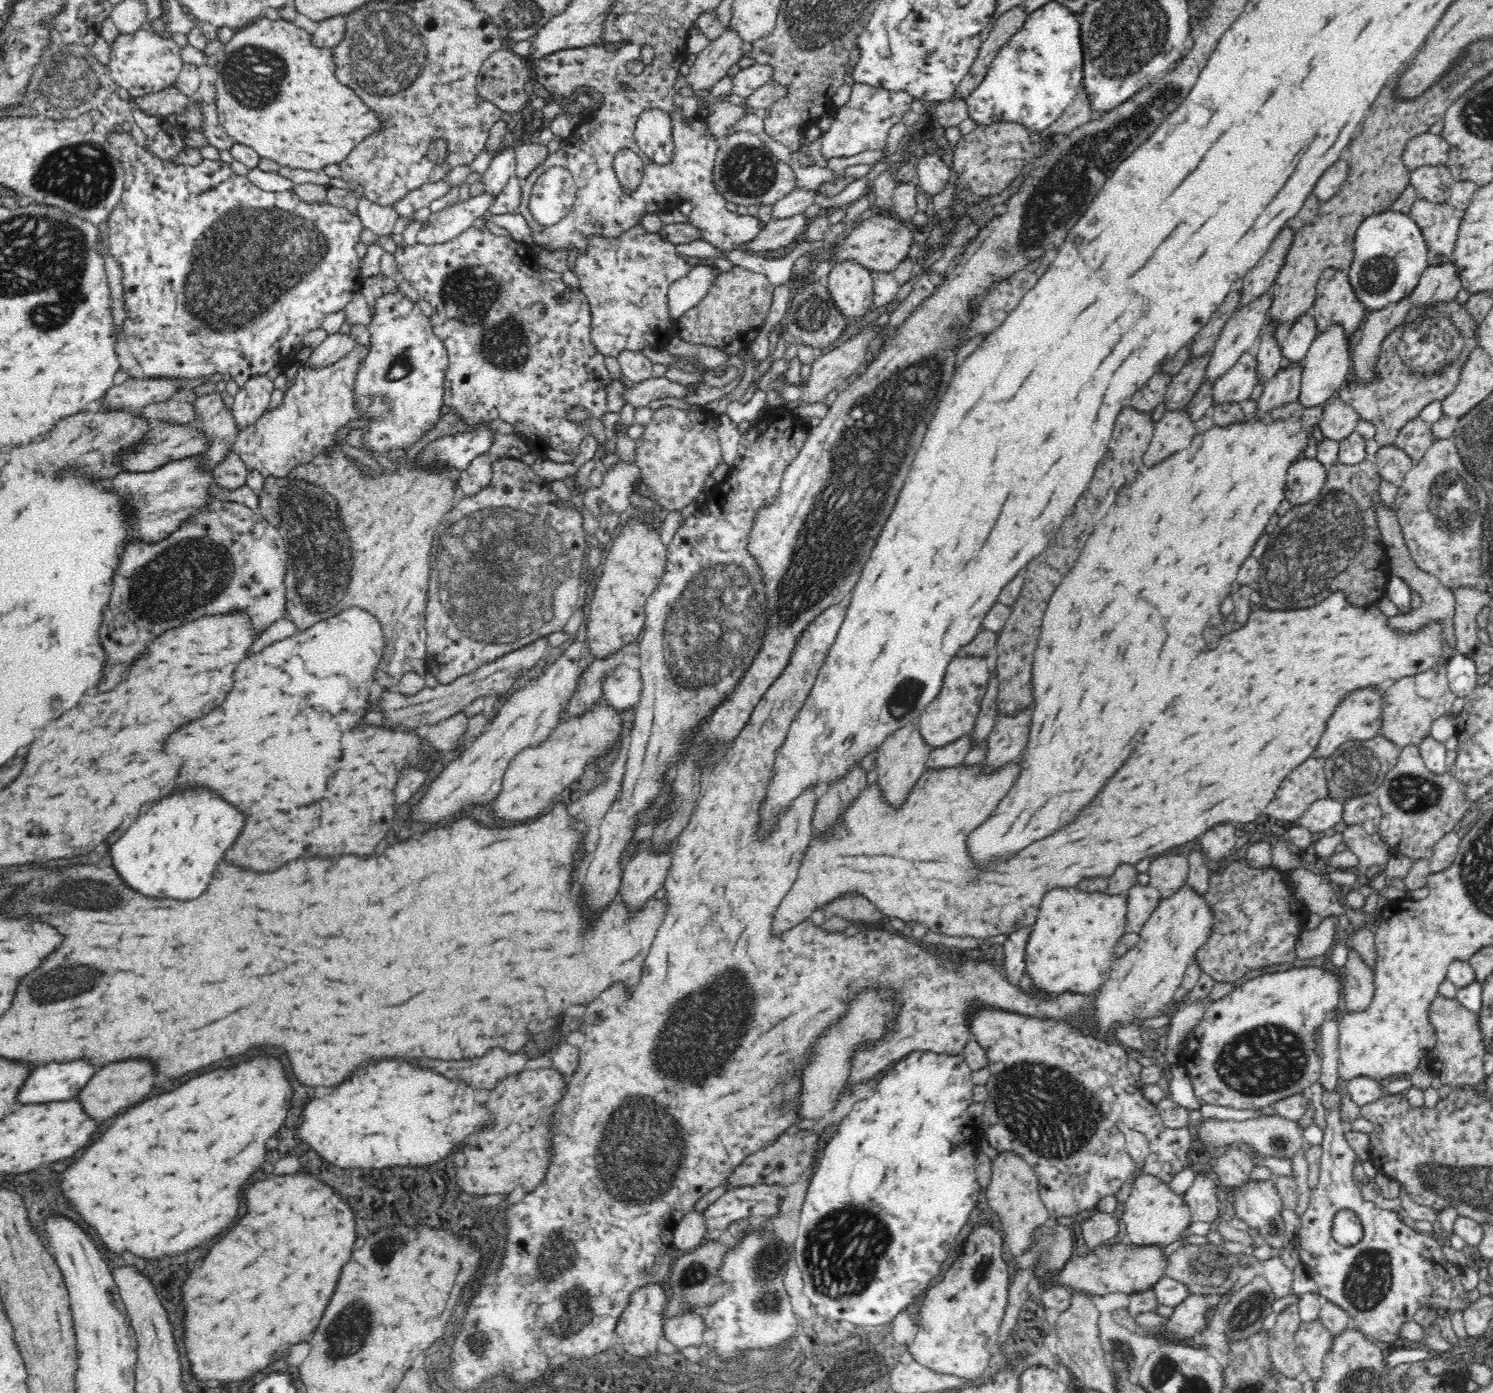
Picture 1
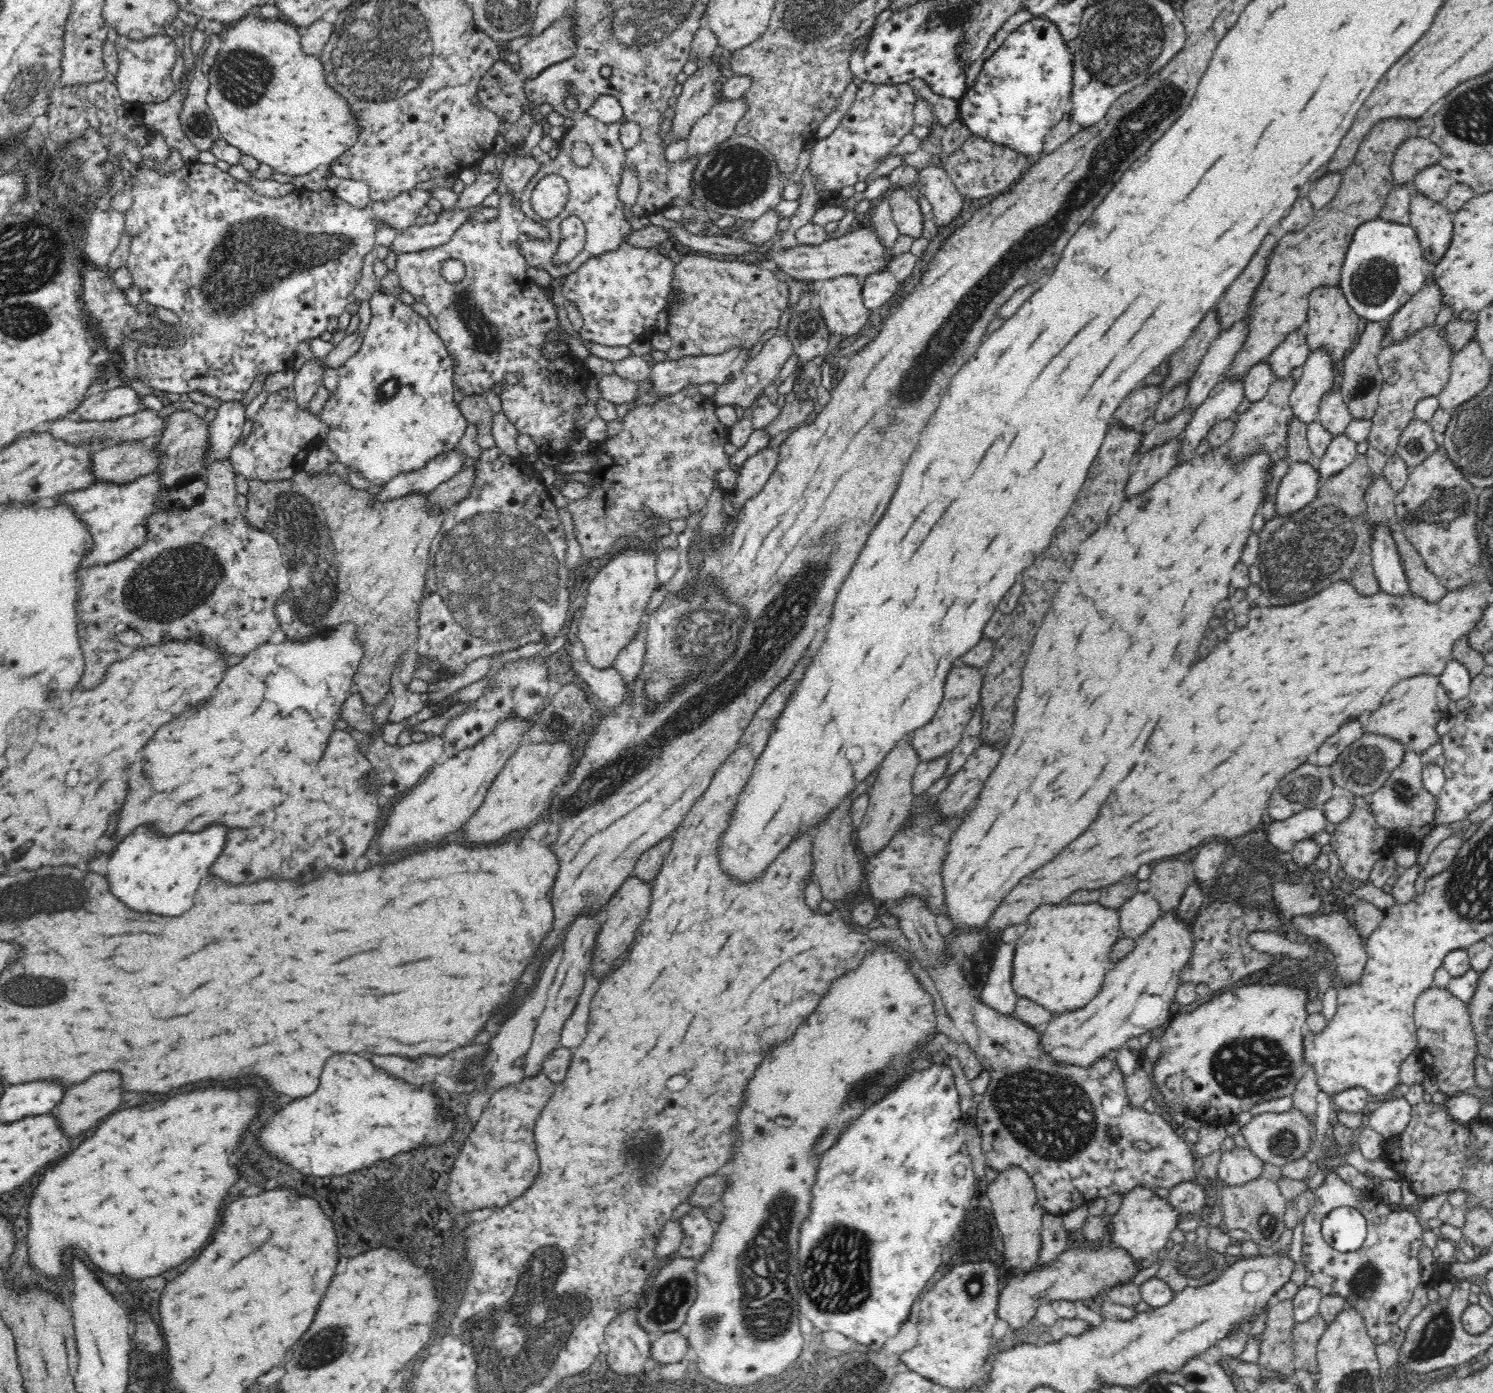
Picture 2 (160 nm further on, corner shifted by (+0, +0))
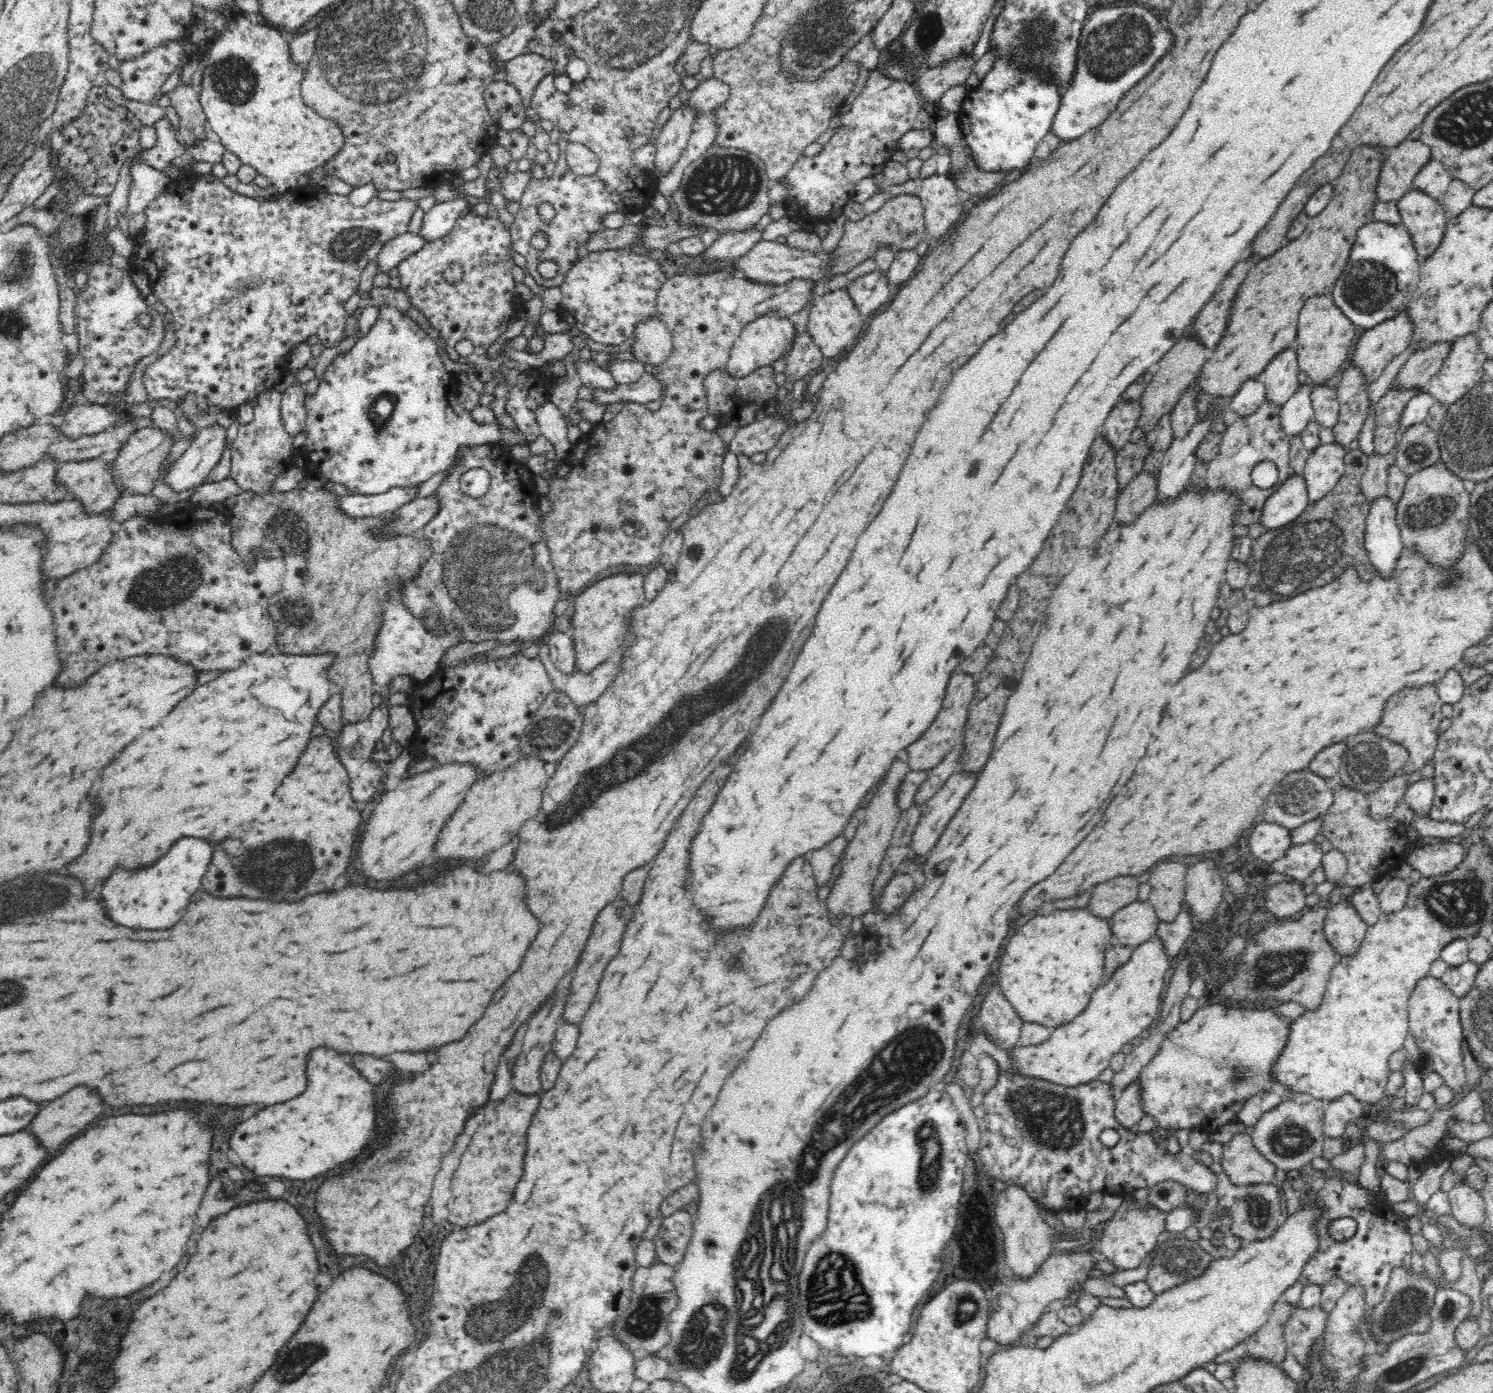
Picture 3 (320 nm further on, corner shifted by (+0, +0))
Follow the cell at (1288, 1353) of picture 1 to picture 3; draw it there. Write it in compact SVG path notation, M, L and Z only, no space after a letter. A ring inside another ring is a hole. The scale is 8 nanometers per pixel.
M1281 1300L1274 1305L1268 1322L1247 1338L1249 1357L1265 1359L1275 1365L1284 1358L1287 1346L1282 1330L1294 1310L1296 1306Z

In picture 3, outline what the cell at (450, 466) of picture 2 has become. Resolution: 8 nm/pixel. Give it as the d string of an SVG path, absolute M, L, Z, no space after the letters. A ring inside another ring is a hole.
M328 481L320 489L330 491L334 495L334 499L336 499L336 507L344 515L354 519L380 517L386 513L394 512L414 500L417 490L416 487L396 487L375 495L338 495L334 490L334 484L330 484Z

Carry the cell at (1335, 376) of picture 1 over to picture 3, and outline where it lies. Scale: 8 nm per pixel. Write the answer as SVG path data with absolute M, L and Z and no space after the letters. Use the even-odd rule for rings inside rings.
M1314 383L1299 385L1297 391L1279 408L1282 431L1289 437L1300 435L1313 421L1314 409L1310 403L1310 388Z

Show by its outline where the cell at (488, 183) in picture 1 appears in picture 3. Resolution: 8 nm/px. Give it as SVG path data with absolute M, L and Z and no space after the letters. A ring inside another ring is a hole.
M463 199L436 203L424 213L418 235L424 239L425 243L446 236L454 228L454 222L466 210L466 207L466 201Z

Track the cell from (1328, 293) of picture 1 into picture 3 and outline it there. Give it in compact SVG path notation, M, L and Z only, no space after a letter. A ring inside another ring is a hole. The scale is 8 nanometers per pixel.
M1331 296L1310 298L1298 320L1298 332L1294 342L1298 368L1314 384L1324 384L1334 375L1339 374L1340 366L1347 359L1348 351L1353 350L1351 344L1356 336L1355 325L1337 308Z

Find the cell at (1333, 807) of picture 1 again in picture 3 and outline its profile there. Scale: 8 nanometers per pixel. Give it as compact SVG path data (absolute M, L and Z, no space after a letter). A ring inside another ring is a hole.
M1262 821L1250 832L1244 845L1250 849L1250 856L1267 864L1278 860L1291 848L1291 832L1278 824Z

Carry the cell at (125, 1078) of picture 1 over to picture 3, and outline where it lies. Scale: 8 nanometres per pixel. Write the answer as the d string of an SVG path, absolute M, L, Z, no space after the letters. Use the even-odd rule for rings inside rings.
M78 1086L78 1088L72 1088L68 1094L56 1098L52 1102L48 1102L36 1114L36 1118L32 1120L30 1130L32 1130L34 1138L38 1140L38 1144L42 1144L44 1148L52 1150L52 1148L58 1148L60 1144L64 1144L66 1140L70 1140L74 1134L82 1132L100 1112L102 1112L100 1098L94 1092L90 1092L86 1086Z

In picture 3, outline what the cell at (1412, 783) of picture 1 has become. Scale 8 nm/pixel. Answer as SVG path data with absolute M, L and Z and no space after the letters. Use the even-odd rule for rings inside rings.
M1399 773L1385 781L1376 791L1368 793L1370 817L1378 821L1394 816L1396 804L1403 802L1407 790L1406 781L1407 776Z

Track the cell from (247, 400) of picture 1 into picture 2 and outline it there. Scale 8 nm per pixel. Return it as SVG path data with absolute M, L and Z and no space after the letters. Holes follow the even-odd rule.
M240 401L222 403L216 410L216 417L208 424L208 448L202 456L202 469L220 459L228 459L230 451L238 443L242 426L246 421L244 406Z

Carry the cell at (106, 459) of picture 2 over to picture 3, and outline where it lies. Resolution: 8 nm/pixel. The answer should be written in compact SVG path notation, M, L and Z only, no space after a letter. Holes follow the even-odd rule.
M97 459L62 463L54 481L64 486L67 498L80 501L88 514L105 512L120 497L108 471L108 463Z

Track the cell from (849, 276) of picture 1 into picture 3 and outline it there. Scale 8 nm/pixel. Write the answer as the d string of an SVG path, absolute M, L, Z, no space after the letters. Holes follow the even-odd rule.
M842 289L824 294L814 301L814 305L810 308L807 328L812 341L821 351L823 358L830 358L839 355L846 347L856 345L858 334L862 330L862 321L864 321L864 318L855 308L848 292Z

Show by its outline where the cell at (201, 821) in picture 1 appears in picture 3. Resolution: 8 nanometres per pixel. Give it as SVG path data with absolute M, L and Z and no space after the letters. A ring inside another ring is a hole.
M182 838L154 866L138 872L116 870L104 884L102 896L106 914L120 926L158 930L174 926L186 912L186 906L202 886L202 876L212 858L212 846L200 838Z

